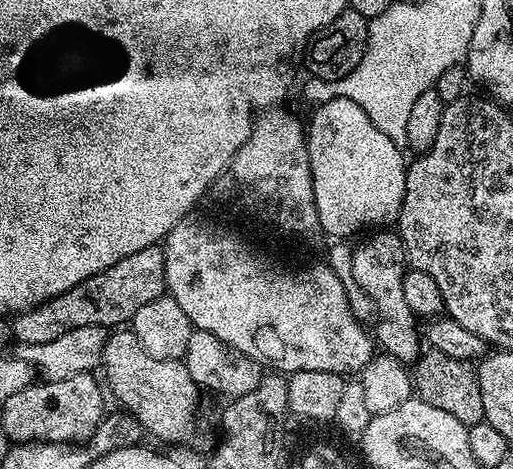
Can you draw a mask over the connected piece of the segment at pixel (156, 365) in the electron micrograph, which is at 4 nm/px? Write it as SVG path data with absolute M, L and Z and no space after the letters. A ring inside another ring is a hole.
M122 327L117 331L111 332L109 336L106 338L106 342L104 343L104 353L102 355L102 363L100 366L101 372L106 372L106 381L105 384L108 386L110 384L110 389L114 392L114 397L119 401L121 408L125 410L125 412L129 413L131 417L135 417L138 420L139 425L142 426L143 430L147 434L150 433L154 437L159 437L162 441L190 441L194 437L194 412L198 409L198 396L200 396L200 390L198 385L192 379L192 375L188 375L188 367L186 366L185 360L182 359L171 359L169 361L161 361L160 359L156 359L152 355L148 355L144 351L144 347L140 347L140 343L136 339L136 335L129 328Z

